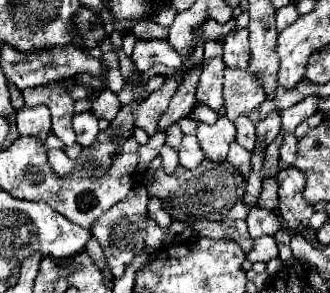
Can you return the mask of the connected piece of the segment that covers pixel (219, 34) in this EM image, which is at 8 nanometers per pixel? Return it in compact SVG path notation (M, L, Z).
M209 19L207 23L195 27L195 31L193 31L193 43L199 43L199 39L215 39L215 41L221 43L229 35L229 31L233 31L235 27L237 27L235 19L227 21L225 25L219 25L217 21Z

